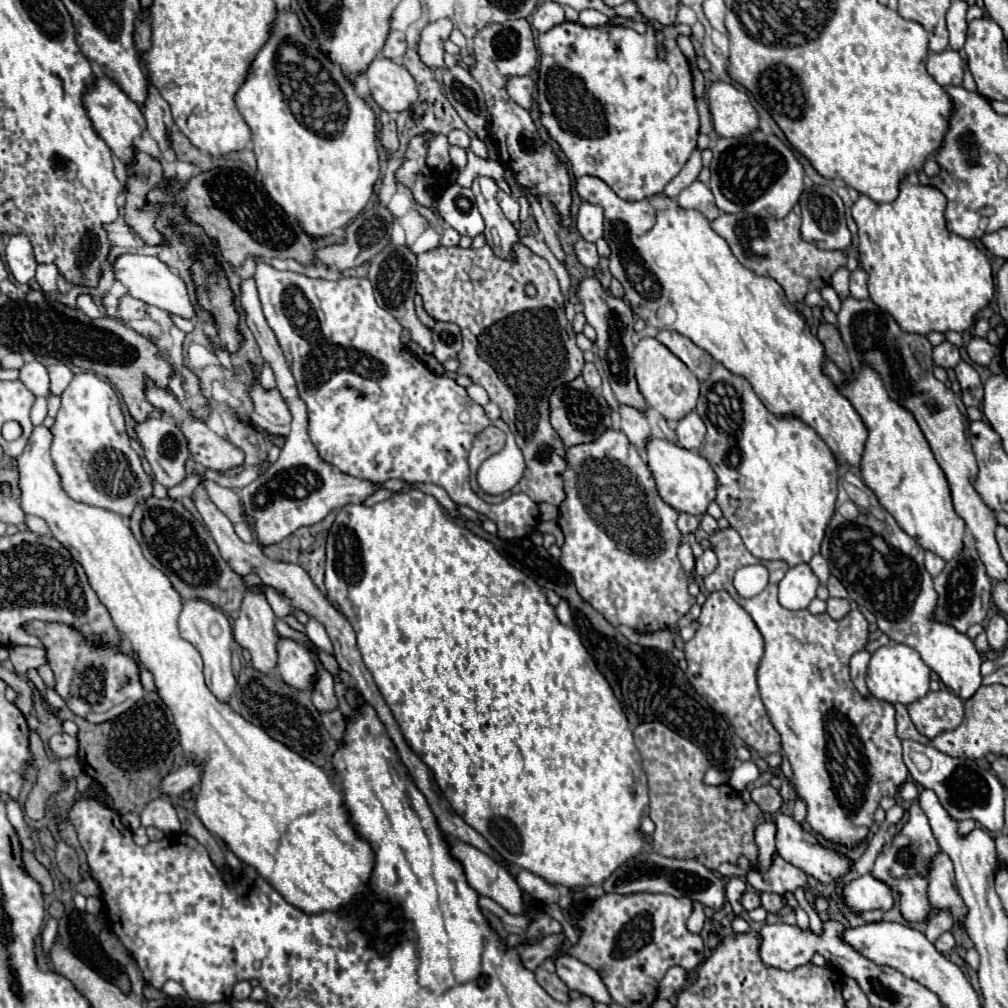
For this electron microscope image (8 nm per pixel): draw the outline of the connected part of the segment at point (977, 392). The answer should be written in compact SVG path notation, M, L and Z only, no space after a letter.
M958 363L956 365L956 375L958 375L958 381L960 381L960 387L962 387L962 401L964 405L978 405L984 397L984 387L982 387L982 381L978 377L978 373L974 371L972 365L968 363Z

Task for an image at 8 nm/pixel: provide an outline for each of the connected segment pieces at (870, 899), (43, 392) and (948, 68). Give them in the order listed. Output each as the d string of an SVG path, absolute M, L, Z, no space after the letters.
M868 873L842 885L842 903L854 915L860 915L872 909L888 911L894 905L894 899L892 899L890 887L886 887L882 881L874 879Z
M30 361L20 367L20 377L18 377L36 397L48 397L48 369L39 361Z
M946 49L942 53L930 53L928 55L928 73L942 85L962 85L964 75L964 57L954 51Z

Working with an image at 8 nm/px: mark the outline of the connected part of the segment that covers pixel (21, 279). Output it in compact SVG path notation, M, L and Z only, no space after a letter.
M22 233L10 235L6 245L6 263L18 283L28 283L34 277L38 263L34 259L32 245L26 235Z

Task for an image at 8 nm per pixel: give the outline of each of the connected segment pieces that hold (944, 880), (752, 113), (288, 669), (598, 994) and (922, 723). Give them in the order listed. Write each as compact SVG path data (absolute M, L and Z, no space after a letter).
M938 853L932 857L930 865L930 885L928 885L928 899L934 909L948 909L956 923L964 927L964 901L960 901L956 883L954 883L954 867L946 853Z
M714 81L708 87L708 105L720 137L742 137L758 129L758 113L748 95L730 83Z
M278 639L278 673L294 689L308 691L316 681L316 663L312 653L292 639Z
M562 955L556 961L556 971L558 971L558 977L570 989L590 997L594 1003L604 1003L604 1005L612 1003L612 997L610 997L606 985L602 983L600 975L592 967L580 963L578 959L574 959L570 955Z
M942 689L936 693L926 693L924 697L920 697L920 701L908 705L908 715L918 733L934 739L940 733L952 731L962 723L964 707L958 695Z

